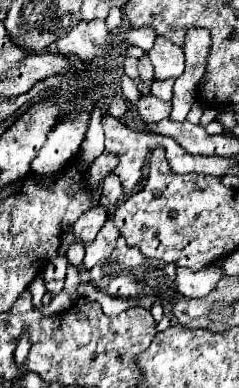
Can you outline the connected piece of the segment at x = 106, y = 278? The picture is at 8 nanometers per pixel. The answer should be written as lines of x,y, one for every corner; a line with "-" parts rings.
118,238
118,244
114,248
114,252
110,254
110,258
98,262
92,270
90,270
90,282
100,290
106,292
110,296
116,298
128,298
128,300
138,300
144,296
158,296
160,300
166,302
176,302
178,300
178,292
172,286
176,280
176,266
156,260
156,258
146,258
138,248
130,248
126,246
126,242
122,238

